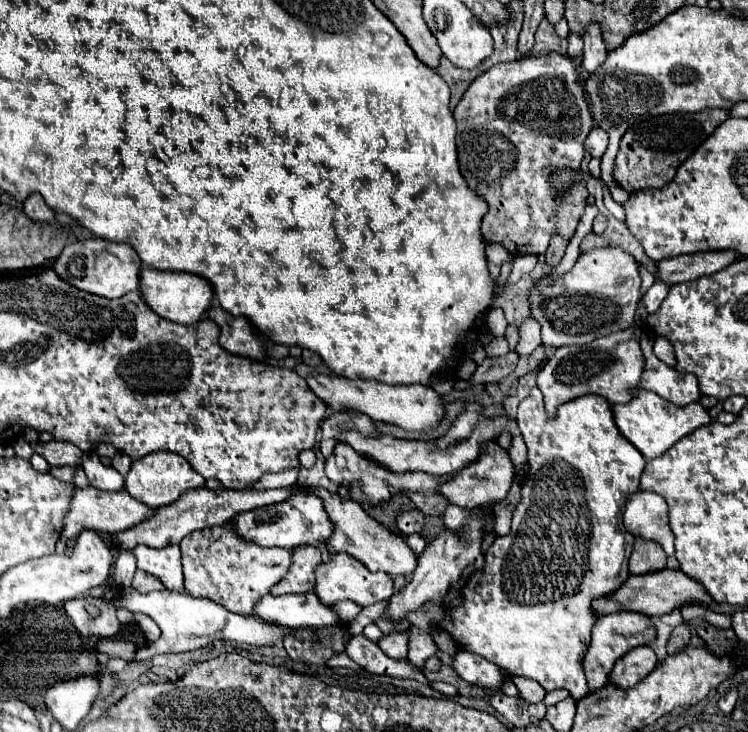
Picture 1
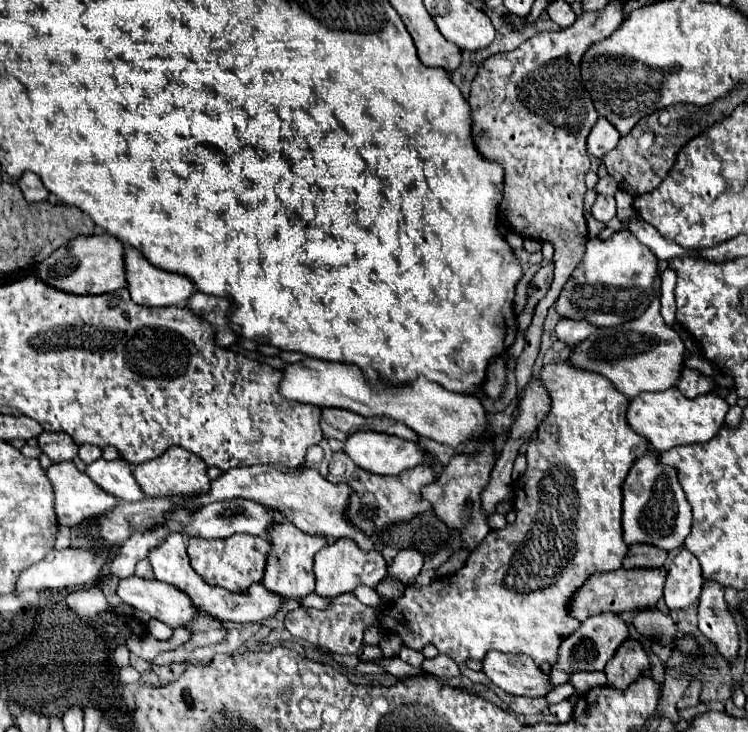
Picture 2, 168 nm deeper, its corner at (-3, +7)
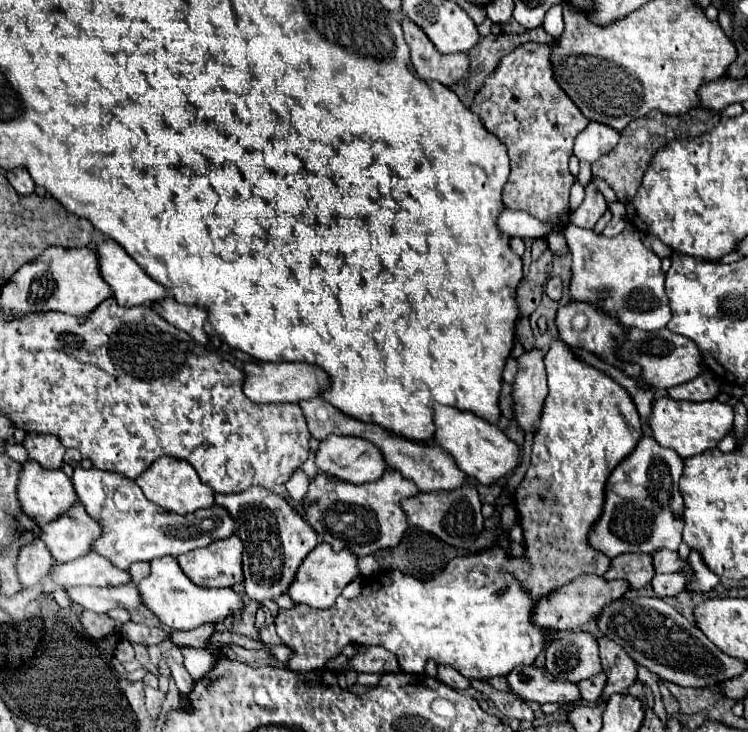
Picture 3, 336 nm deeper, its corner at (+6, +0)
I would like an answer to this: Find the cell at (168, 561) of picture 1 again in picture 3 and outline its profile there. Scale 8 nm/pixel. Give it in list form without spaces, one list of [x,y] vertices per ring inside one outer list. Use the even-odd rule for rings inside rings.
[[[162,556],[150,562],[150,576],[140,582],[140,594],[142,602],[146,602],[146,608],[150,608],[162,624],[174,628],[174,630],[194,630],[204,624],[218,624],[226,620],[232,614],[242,614],[244,594],[236,592],[232,588],[202,588],[196,586],[186,574],[180,570],[176,558]]]

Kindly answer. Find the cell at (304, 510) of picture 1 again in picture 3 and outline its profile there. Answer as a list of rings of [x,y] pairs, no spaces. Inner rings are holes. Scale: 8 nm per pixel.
[[[76,468],[72,474],[72,484],[80,502],[92,518],[98,518],[104,526],[102,536],[92,544],[92,550],[108,558],[120,570],[128,570],[134,562],[150,562],[160,556],[180,556],[196,548],[204,548],[210,542],[228,538],[236,534],[236,522],[226,514],[226,508],[212,506],[192,514],[174,514],[166,512],[158,504],[144,498],[142,490],[134,480],[118,474],[104,472],[98,468]]]

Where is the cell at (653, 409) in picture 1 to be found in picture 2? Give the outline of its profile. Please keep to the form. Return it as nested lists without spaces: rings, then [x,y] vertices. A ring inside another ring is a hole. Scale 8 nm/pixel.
[[[665,389],[665,391],[655,391],[655,393],[643,393],[637,395],[627,411],[627,421],[631,427],[641,433],[659,453],[669,451],[679,445],[693,445],[693,443],[705,443],[711,441],[721,425],[725,423],[725,415],[729,411],[729,403],[713,393],[687,399],[681,391]]]

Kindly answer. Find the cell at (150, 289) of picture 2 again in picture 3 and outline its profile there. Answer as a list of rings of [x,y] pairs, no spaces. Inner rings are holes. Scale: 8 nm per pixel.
[[[104,240],[98,244],[100,272],[102,278],[114,292],[114,298],[120,306],[142,306],[154,304],[166,298],[166,288],[154,282],[128,254],[126,250],[114,242]]]

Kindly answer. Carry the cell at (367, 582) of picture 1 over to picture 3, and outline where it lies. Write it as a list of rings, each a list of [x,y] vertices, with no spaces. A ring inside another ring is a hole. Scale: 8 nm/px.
[[[322,542],[306,556],[306,562],[302,562],[302,568],[298,570],[288,594],[296,604],[306,604],[312,608],[330,608],[334,606],[334,600],[340,596],[344,586],[356,578],[362,578],[362,572],[358,568],[358,556],[350,554],[350,550],[334,552],[330,546],[326,546],[326,542]]]

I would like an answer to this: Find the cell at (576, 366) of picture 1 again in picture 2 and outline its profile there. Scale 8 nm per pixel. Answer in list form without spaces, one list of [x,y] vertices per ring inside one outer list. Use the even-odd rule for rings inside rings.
[[[655,299],[639,319],[613,327],[613,347],[611,327],[597,329],[589,339],[571,349],[571,363],[605,375],[609,381],[613,381],[615,389],[625,393],[629,399],[643,391],[663,391],[675,387],[681,371],[685,369],[685,345],[679,333],[663,321],[659,307],[659,299]]]

